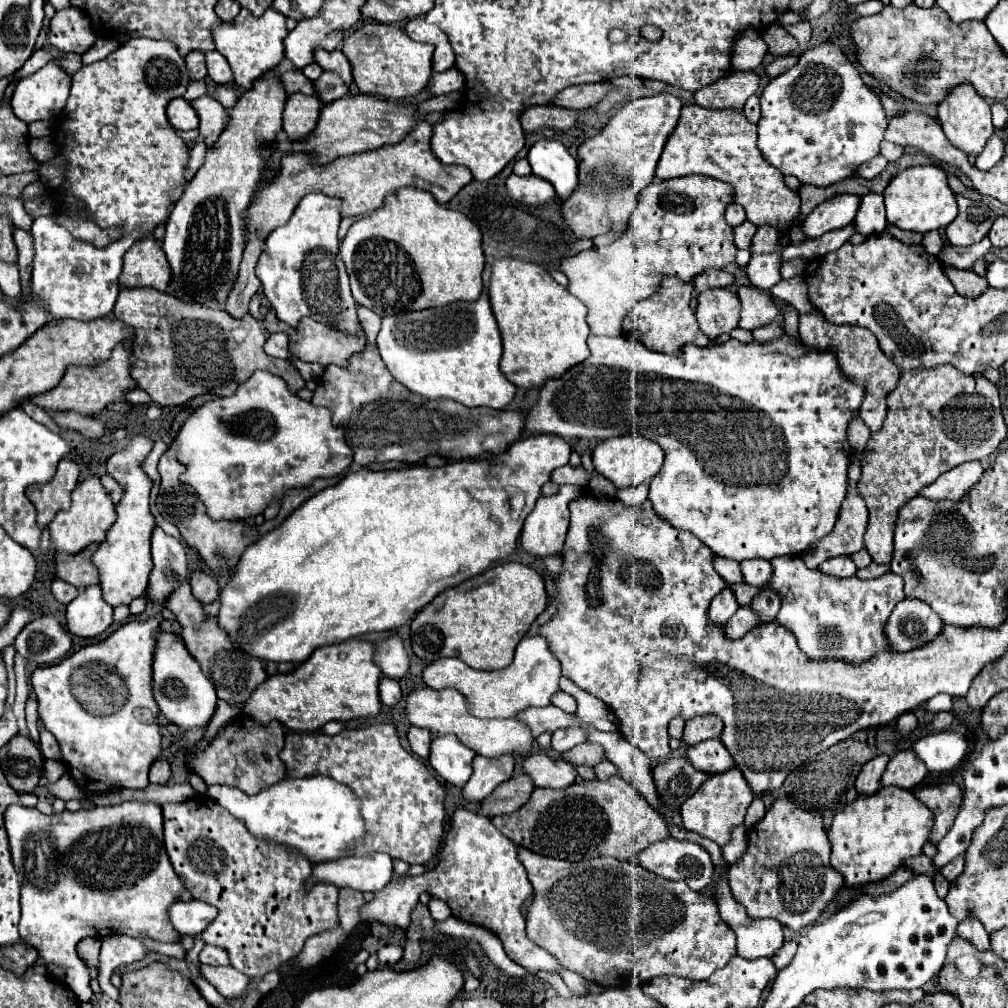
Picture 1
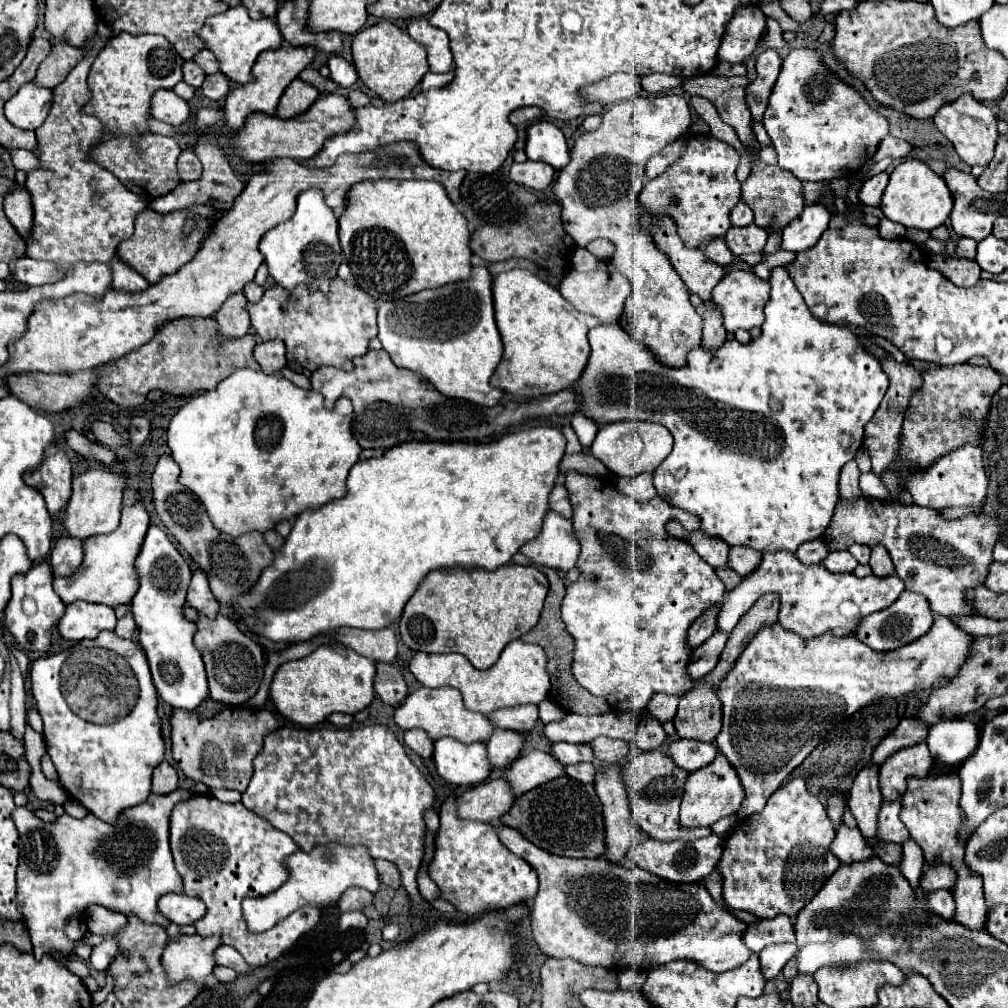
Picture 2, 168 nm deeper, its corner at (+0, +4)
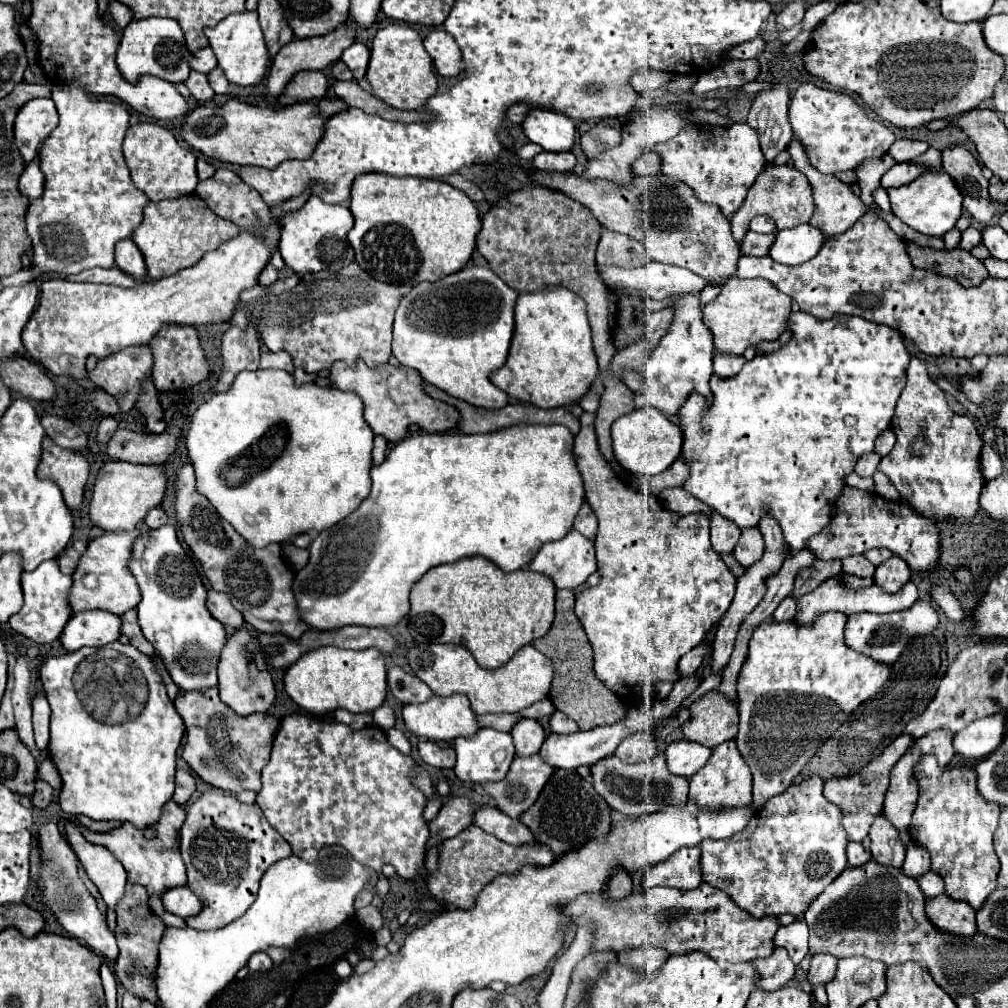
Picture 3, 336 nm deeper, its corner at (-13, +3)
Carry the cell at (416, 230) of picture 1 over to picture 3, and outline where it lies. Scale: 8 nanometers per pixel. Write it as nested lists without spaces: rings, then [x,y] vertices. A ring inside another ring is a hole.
[[[364,173],[352,183],[350,211],[354,215],[354,227],[348,233],[348,241],[356,251],[356,263],[376,281],[412,287],[420,281],[438,281],[456,269],[464,269],[470,263],[474,251],[474,239],[482,227],[474,203],[456,187],[438,179],[418,177],[392,177],[386,173]]]

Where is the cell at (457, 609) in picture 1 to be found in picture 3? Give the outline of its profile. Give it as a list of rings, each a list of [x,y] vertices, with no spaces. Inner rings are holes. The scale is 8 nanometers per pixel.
[[[474,555],[454,563],[446,563],[430,569],[410,591],[410,635],[418,643],[462,643],[472,651],[480,667],[498,669],[502,667],[520,647],[544,637],[554,619],[554,593],[552,579],[530,569],[504,573],[486,557]]]

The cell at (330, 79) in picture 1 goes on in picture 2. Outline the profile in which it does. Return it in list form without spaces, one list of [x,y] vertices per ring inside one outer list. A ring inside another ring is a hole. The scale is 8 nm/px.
[[[333,56],[333,58],[327,62],[327,66],[329,66],[329,70],[331,70],[331,76],[329,76],[329,78],[331,78],[333,82],[337,82],[339,86],[349,88],[351,84],[355,84],[357,72],[355,72],[353,64],[349,64],[345,58]]]

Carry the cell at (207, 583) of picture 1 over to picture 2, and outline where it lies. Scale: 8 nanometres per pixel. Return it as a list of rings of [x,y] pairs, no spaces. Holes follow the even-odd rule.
[[[195,570],[193,578],[191,578],[191,584],[189,584],[189,590],[187,590],[187,602],[197,612],[201,612],[205,616],[213,616],[213,614],[219,612],[219,602],[215,600],[215,596],[209,588],[207,576],[201,570]]]

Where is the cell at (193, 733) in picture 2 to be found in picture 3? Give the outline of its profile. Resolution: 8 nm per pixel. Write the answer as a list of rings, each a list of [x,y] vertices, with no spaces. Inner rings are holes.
[[[216,687],[204,691],[180,691],[174,705],[186,723],[182,759],[198,777],[228,793],[240,793],[246,789],[260,791],[260,773],[270,759],[278,721],[268,715],[238,717],[220,701]]]

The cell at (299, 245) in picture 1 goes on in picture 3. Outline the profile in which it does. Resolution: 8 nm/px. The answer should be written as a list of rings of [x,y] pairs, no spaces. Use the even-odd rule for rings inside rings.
[[[310,195],[310,199],[296,211],[288,211],[280,219],[280,243],[278,251],[286,265],[298,275],[332,269],[340,271],[342,267],[354,261],[354,249],[348,243],[346,235],[354,225],[354,217],[346,205],[328,205],[320,197]]]

